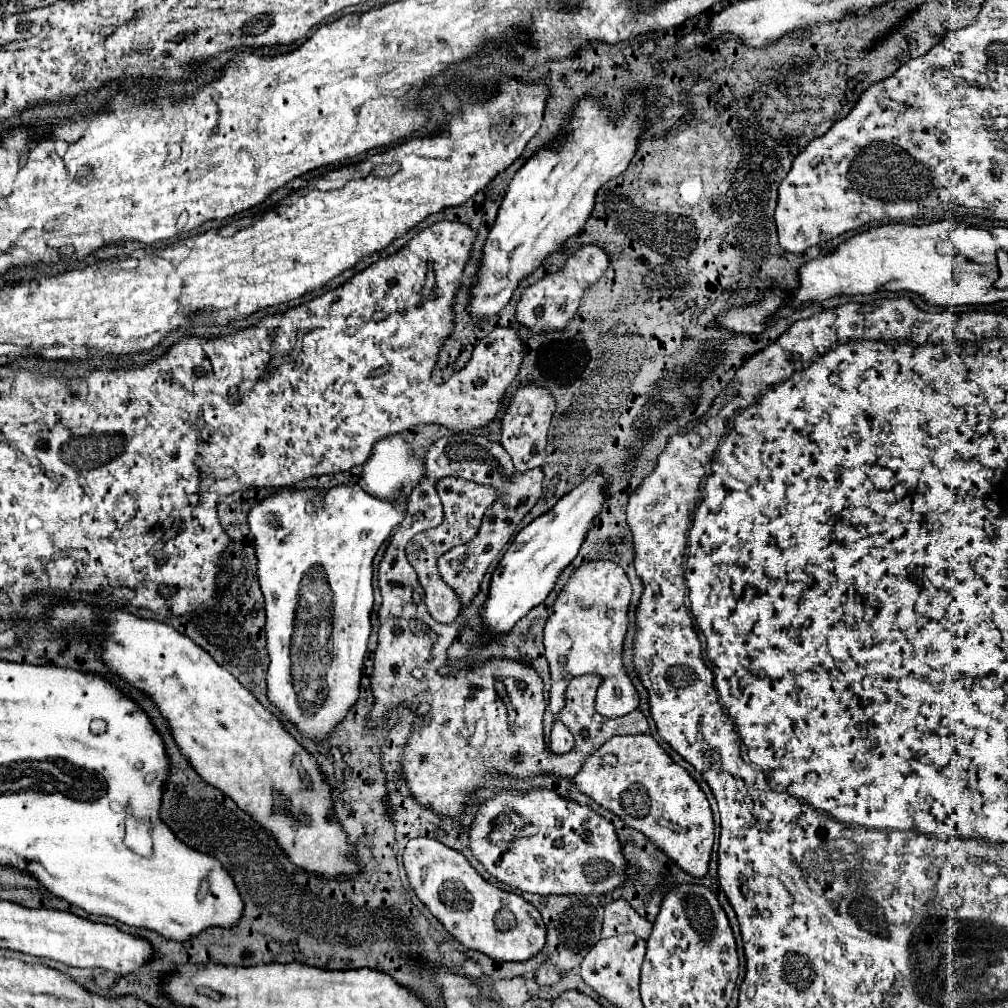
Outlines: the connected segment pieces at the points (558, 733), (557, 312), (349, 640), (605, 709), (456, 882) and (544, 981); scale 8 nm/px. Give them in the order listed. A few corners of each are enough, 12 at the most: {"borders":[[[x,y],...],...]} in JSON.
{"borders":[[[554,723],[550,747],[568,753],[572,733],[562,723]],[[580,247],[549,282],[522,293],[516,319],[534,331],[566,327],[586,289],[608,269]],[[358,485],[248,513],[268,701],[310,741],[358,703],[372,561]],[[614,561],[574,569],[544,627],[548,707],[566,677],[602,677],[596,711],[640,697],[622,661],[630,581]],[[416,837],[404,869],[464,947],[528,961],[546,925],[460,851]],[[542,965],[536,971],[538,985],[554,985],[560,971],[554,965]]]}

